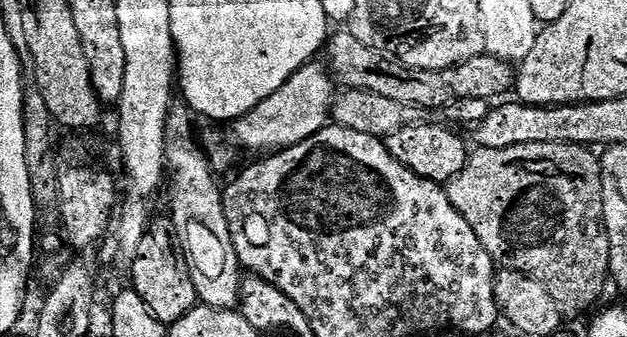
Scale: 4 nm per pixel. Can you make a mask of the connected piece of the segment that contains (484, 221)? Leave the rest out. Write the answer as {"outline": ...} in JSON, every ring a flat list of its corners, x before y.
{"outline":[[525,143,507,148,476,148,468,156,467,165,445,185,447,197,453,203,453,207,467,220,469,227,473,227,474,234,489,252,490,257,494,259,496,266,512,270,514,273,525,274,544,285,550,291,553,301,557,303,558,309,565,319,579,316,581,312,597,302,605,291,605,285,609,283,611,264,609,263,608,235,603,228,602,164,598,156,596,154,594,156,592,153,594,152,586,146,561,143]]}

